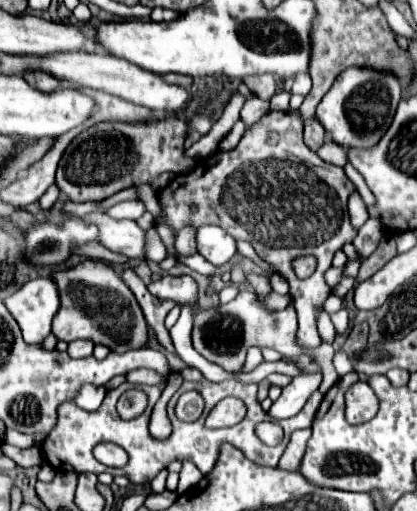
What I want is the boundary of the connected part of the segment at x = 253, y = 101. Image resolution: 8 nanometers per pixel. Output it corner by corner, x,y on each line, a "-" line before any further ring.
240,84
238,91
246,94
246,104
244,104
240,116
246,122
246,126
252,126
254,122
258,122
270,110
270,102
268,100
260,100
258,96
252,96
250,90
244,84

